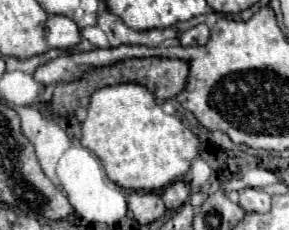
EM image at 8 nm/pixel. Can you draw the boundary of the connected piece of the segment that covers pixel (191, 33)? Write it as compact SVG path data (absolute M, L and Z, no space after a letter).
M200 23L192 29L188 29L184 35L180 35L180 45L182 47L190 47L190 45L206 45L206 41L210 39L210 29L206 23Z

